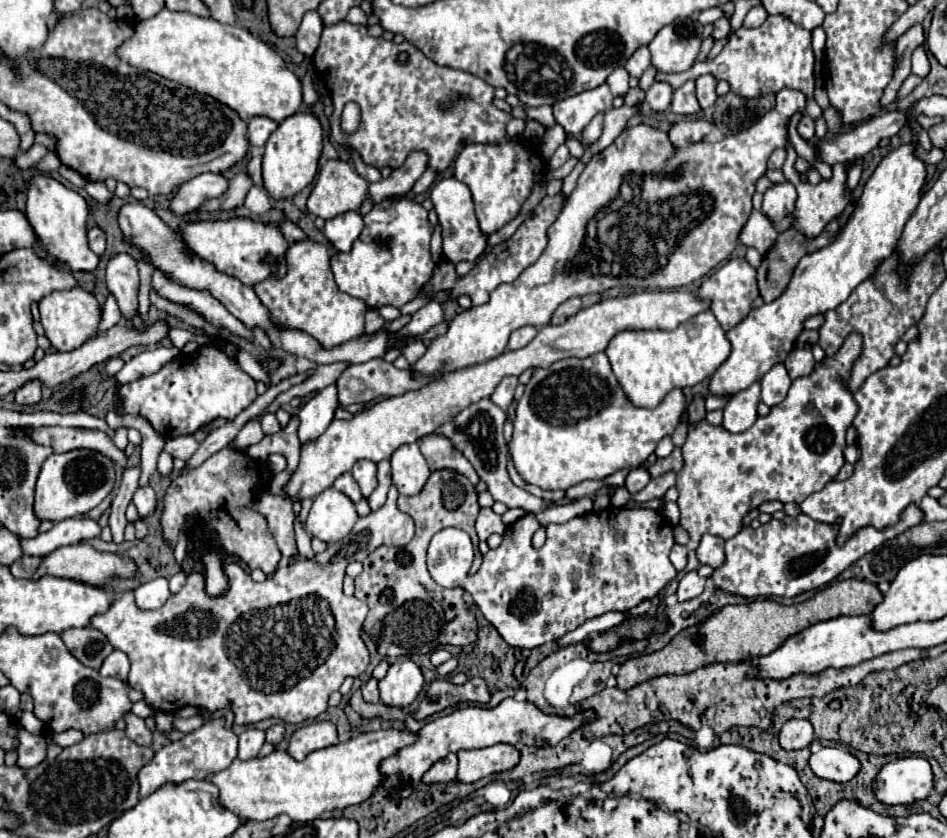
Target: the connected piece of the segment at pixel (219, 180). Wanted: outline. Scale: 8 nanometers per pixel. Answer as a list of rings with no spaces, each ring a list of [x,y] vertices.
[[[201,173],[179,185],[179,191],[171,199],[171,209],[179,215],[193,211],[205,203],[205,199],[219,197],[227,191],[229,183],[223,175],[217,173]]]

